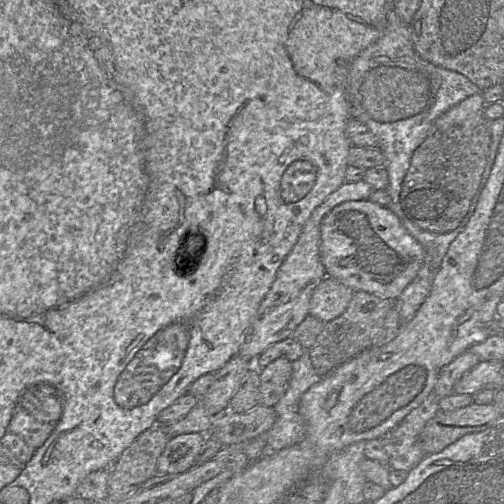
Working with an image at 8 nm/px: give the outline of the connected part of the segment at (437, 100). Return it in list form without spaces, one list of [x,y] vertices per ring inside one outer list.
[[[391,10],[383,35],[363,49],[350,63],[346,93],[351,117],[365,124],[377,137],[378,148],[386,159],[386,169],[389,173],[387,192],[391,197],[388,208],[399,217],[405,229],[425,249],[425,257],[416,278],[425,280],[432,286],[449,246],[465,229],[483,189],[480,189],[479,185],[468,213],[455,230],[433,233],[416,226],[403,212],[400,198],[402,183],[414,151],[428,136],[436,132],[436,119],[468,97],[482,94],[482,90],[463,74],[436,66],[421,58],[414,48],[411,26],[403,22],[395,10]]]

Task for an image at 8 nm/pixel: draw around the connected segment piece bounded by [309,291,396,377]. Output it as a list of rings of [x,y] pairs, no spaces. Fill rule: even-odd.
[[[365,291],[354,292],[344,313],[324,323],[322,331],[309,349],[311,362],[316,372],[323,377],[366,349],[378,345],[387,313],[395,308],[395,301]]]

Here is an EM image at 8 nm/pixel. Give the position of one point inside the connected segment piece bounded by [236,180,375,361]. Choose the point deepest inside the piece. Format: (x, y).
(287, 303)

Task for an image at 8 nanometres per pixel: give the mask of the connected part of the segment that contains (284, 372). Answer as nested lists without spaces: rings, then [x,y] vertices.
[[[280,357],[261,369],[261,404],[274,406],[283,397],[293,372],[292,363]]]

